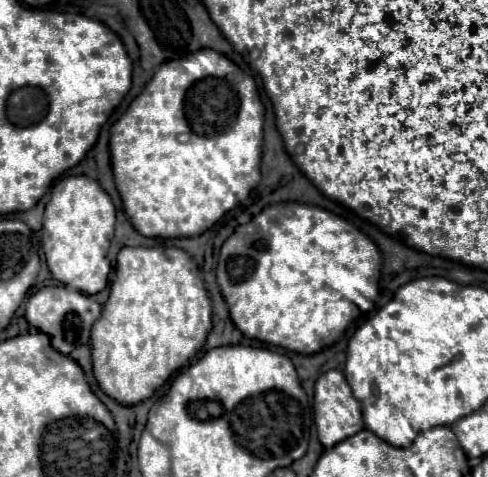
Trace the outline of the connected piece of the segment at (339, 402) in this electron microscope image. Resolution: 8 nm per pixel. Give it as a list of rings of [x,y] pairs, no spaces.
[[[328,370],[316,380],[314,386],[314,420],[318,428],[318,438],[324,448],[332,448],[334,444],[342,442],[344,438],[354,436],[364,428],[362,420],[362,406],[354,398],[352,390],[348,390],[348,382],[340,370]]]

